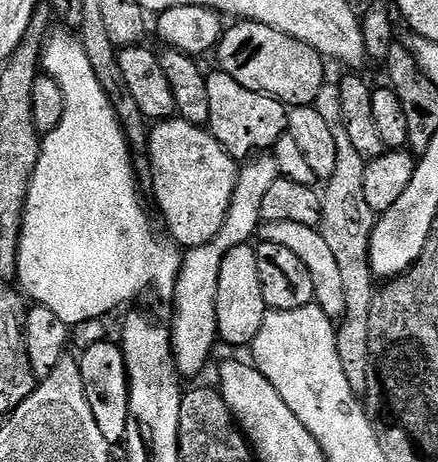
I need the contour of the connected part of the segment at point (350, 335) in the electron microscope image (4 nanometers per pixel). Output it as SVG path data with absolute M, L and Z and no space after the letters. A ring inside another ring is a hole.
M327 81L320 89L320 97L312 105L328 121L328 129L336 140L336 173L325 184L326 191L322 196L322 226L320 228L324 241L332 249L332 254L340 264L340 273L344 280L344 313L337 324L338 352L340 365L344 365L344 377L348 377L348 385L358 396L365 396L367 387L372 382L372 364L368 349L368 313L374 300L376 276L370 268L370 238L374 232L376 212L368 209L368 201L364 201L364 173L367 160L356 153L352 141L348 137L348 129L344 129L344 112L340 106L340 89L338 83Z

